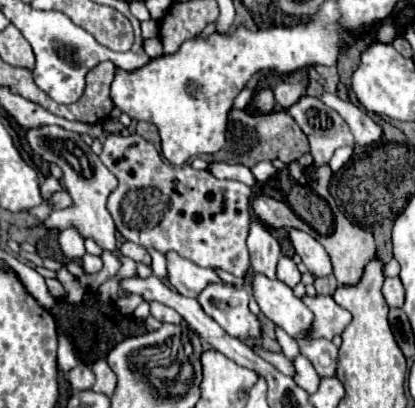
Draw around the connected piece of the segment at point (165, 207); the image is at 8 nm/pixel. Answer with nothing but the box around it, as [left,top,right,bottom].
[100,134,252,278]

